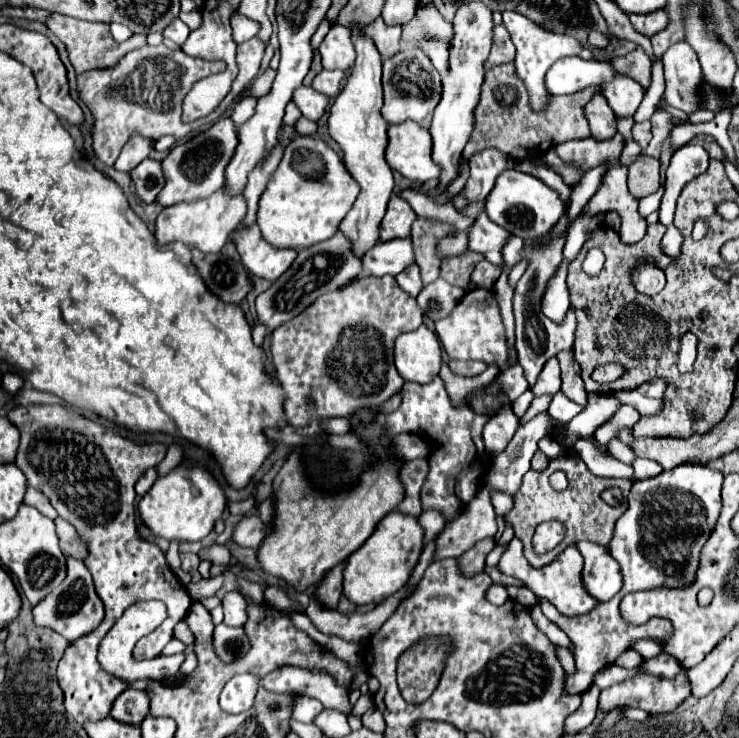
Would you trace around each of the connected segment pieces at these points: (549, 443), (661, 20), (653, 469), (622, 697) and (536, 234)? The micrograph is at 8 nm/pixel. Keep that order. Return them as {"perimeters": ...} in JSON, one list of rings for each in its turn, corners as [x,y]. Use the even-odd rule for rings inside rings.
{"perimeters":[[[[541,439],[539,441],[539,451],[543,451],[549,459],[551,457],[557,457],[557,455],[563,455],[565,453],[565,447],[561,447],[557,441],[553,439]]],[[[665,11],[647,13],[647,15],[631,15],[631,23],[637,33],[641,33],[645,37],[653,37],[655,33],[659,33],[661,29],[667,27],[669,15]]],[[[635,459],[633,469],[635,469],[639,479],[649,479],[649,477],[655,477],[655,475],[659,475],[663,471],[663,467],[659,463],[649,461],[649,459]]],[[[637,673],[631,679],[625,679],[625,681],[617,683],[617,685],[611,685],[609,689],[603,689],[601,697],[599,697],[599,709],[601,711],[611,711],[611,709],[615,709],[619,705],[629,705],[629,707],[641,708],[651,715],[671,713],[689,695],[691,695],[691,683],[689,683],[685,673],[679,673],[673,679],[657,677],[657,675],[651,675],[651,673]]],[[[507,169],[499,175],[493,191],[489,193],[485,211],[493,223],[503,227],[511,235],[517,235],[521,239],[539,239],[547,235],[555,227],[555,223],[563,217],[565,201],[561,199],[559,193],[549,189],[537,177],[515,171],[515,169]]]]}

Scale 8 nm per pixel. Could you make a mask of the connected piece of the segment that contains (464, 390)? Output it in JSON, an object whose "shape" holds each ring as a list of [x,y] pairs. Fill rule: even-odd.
{"shape":[[[445,363],[442,364],[439,372],[439,377],[441,377],[443,383],[445,383],[445,389],[447,389],[447,395],[449,395],[453,407],[461,407],[463,401],[465,401],[465,397],[467,397],[471,391],[483,387],[483,385],[485,385],[487,381],[491,381],[491,377],[495,377],[495,375],[497,375],[497,369],[495,369],[495,367],[487,367],[487,371],[483,371],[483,373],[477,375],[477,377],[461,377],[461,375],[455,375]]]}

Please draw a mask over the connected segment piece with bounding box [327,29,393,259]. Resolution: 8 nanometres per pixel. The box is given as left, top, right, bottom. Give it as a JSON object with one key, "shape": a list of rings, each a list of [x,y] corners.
{"shape":[[[351,29],[357,61],[351,67],[351,75],[347,77],[347,85],[337,95],[335,103],[331,105],[329,113],[329,135],[339,143],[345,159],[345,169],[349,175],[359,183],[361,193],[341,221],[341,233],[351,243],[353,255],[359,259],[371,247],[379,243],[379,223],[385,215],[389,197],[393,193],[393,173],[385,161],[385,147],[387,147],[387,121],[381,115],[383,107],[383,89],[381,89],[381,55],[377,53],[371,39],[361,37],[361,29]]]}

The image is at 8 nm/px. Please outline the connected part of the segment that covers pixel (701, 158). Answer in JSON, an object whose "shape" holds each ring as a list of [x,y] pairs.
{"shape":[[[685,145],[677,149],[671,157],[671,165],[667,167],[665,179],[665,195],[659,207],[659,223],[665,227],[673,225],[677,197],[681,195],[683,187],[693,181],[697,175],[705,173],[709,167],[709,155],[701,145]]]}

